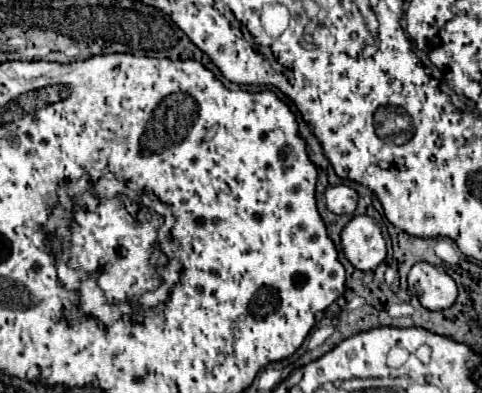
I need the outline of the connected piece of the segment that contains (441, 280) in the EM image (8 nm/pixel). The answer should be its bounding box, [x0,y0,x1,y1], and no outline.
[408,262,456,310]

